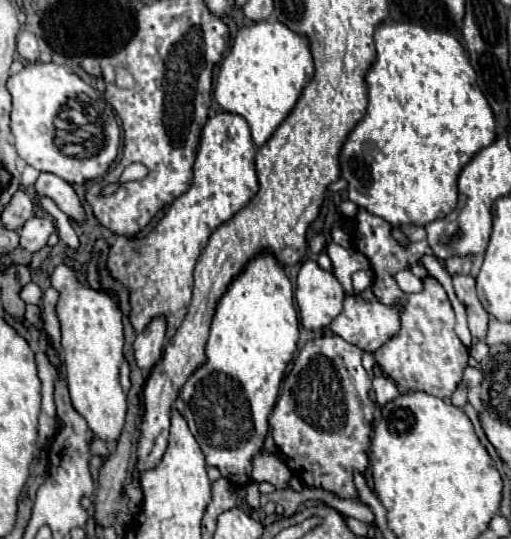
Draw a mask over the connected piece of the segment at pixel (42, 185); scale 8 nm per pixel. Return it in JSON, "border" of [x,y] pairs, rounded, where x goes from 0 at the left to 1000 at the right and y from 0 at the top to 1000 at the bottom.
{"border":[[[78,321],[78,328],[67,340],[74,365],[94,365],[102,369],[137,406],[160,410],[164,406],[164,388],[160,377],[149,362],[149,354],[129,340],[125,332],[102,325],[102,321]]]}

